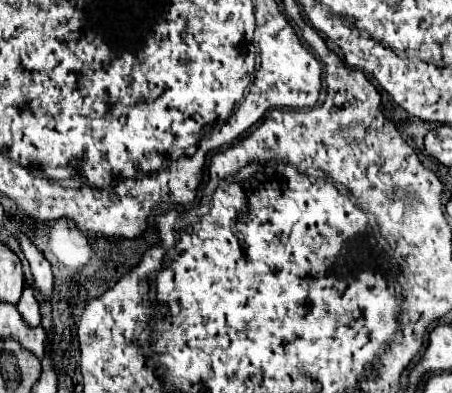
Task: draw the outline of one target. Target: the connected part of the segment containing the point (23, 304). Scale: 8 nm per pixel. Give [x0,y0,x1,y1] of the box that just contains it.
[16,286,40,326]

